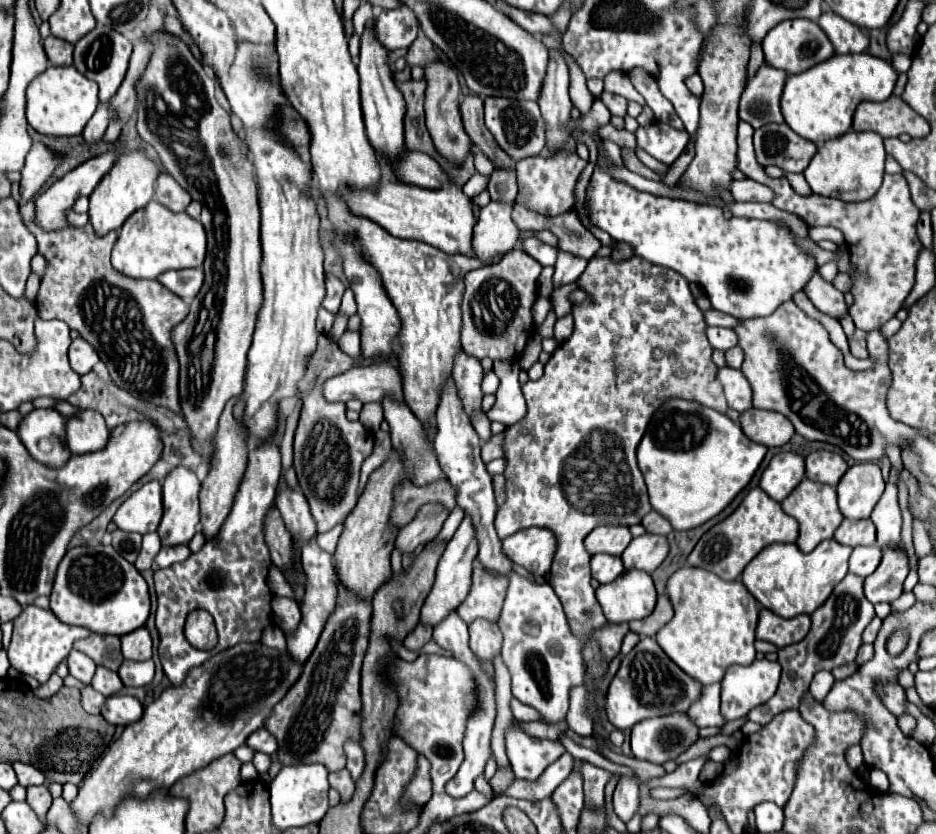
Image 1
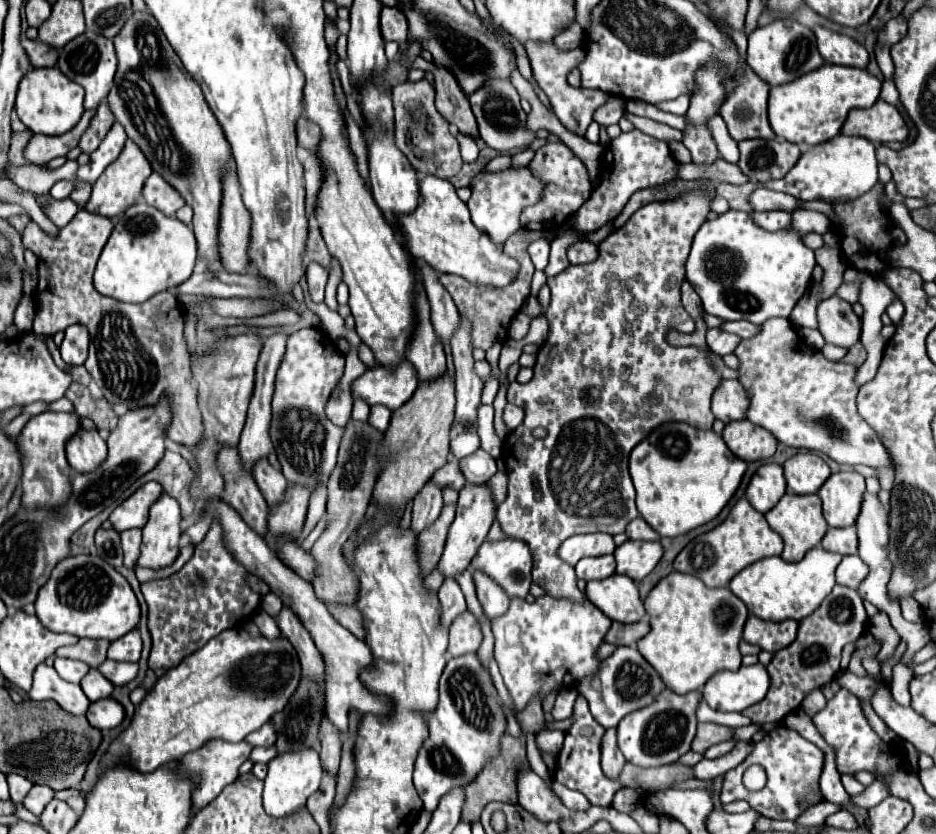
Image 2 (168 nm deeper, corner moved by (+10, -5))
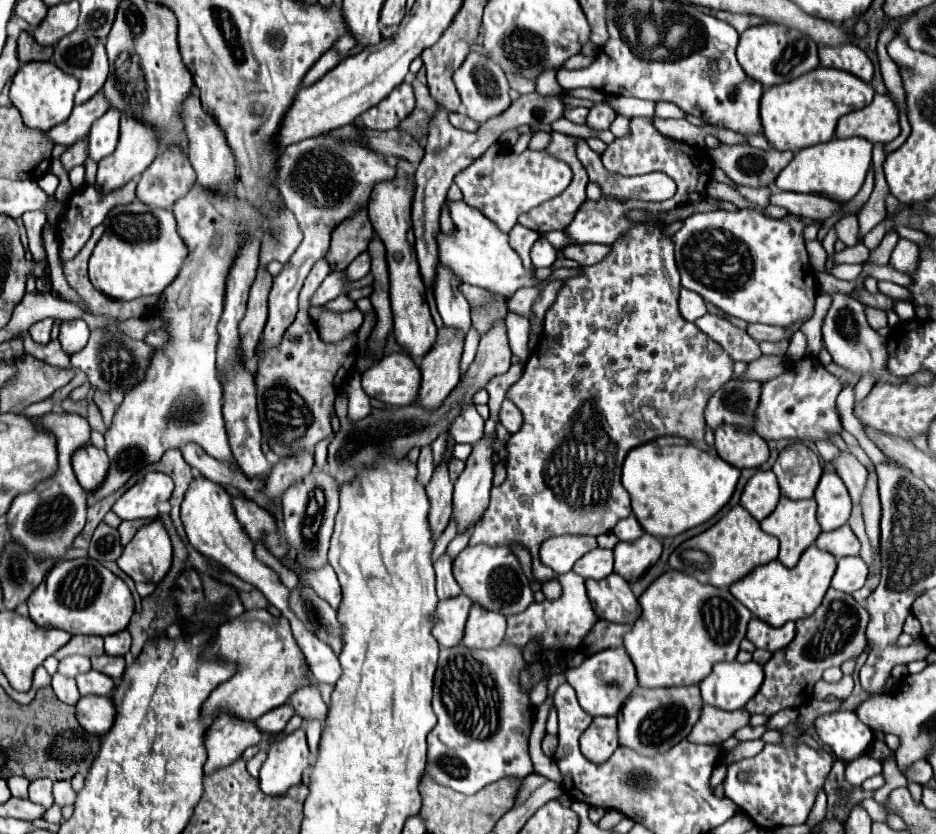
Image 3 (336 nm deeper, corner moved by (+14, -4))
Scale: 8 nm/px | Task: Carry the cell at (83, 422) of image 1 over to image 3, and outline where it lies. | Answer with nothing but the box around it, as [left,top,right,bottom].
[72,443,108,493]

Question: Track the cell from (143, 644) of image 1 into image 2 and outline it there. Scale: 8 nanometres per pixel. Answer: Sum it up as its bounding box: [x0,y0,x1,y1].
[108,630,142,662]

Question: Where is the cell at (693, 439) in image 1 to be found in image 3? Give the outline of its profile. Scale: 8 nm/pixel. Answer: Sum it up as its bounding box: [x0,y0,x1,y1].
[622,435,740,537]

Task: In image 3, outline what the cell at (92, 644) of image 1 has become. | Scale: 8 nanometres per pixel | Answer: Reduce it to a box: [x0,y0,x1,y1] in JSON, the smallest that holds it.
[54,635,104,661]

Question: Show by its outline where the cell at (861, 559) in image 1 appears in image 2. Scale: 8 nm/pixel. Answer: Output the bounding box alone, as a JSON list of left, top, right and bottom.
[836,554,868,590]

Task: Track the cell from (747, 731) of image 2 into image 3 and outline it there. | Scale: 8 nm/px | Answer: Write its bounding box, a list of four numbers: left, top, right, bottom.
[766,708,799,730]

